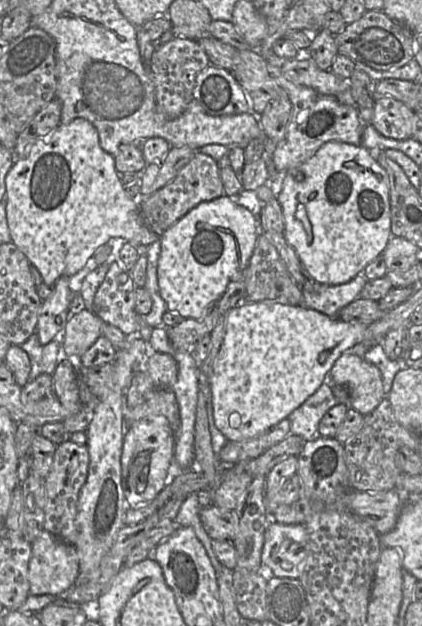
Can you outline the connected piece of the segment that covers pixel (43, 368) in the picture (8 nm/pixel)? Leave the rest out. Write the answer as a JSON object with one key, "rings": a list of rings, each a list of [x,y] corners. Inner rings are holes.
{"rings":[[[35,331],[20,347],[28,354],[30,359],[31,371],[29,381],[33,381],[41,374],[52,375],[56,369],[56,365],[62,358],[60,337],[43,345],[40,343]]]}

